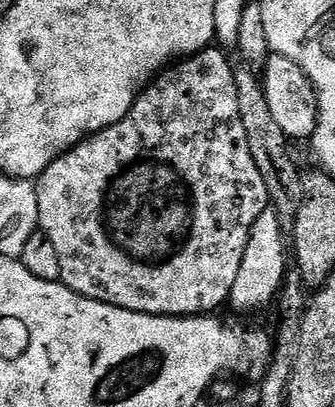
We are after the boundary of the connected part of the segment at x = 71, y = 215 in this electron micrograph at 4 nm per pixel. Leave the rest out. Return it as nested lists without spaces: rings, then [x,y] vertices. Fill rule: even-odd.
[[[207,48],[199,54],[191,54],[163,70],[139,94],[127,118],[104,128],[79,146],[74,146],[64,156],[57,158],[44,173],[38,175],[36,189],[40,226],[50,235],[56,246],[62,265],[61,281],[69,290],[141,314],[206,316],[217,311],[214,310],[217,306],[225,307],[229,303],[232,284],[236,284],[236,276],[240,273],[240,264],[244,260],[244,248],[248,248],[252,224],[256,224],[260,212],[267,210],[272,199],[266,174],[258,167],[246,121],[242,119],[238,74],[226,59],[227,51],[222,48],[214,49]]]

